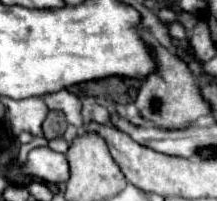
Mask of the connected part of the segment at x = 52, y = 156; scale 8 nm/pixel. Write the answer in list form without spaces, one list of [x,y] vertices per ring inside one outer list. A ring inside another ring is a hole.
[[[48,146],[34,148],[28,154],[28,160],[22,164],[22,174],[40,178],[50,184],[60,184],[70,178],[66,156],[50,150]]]

